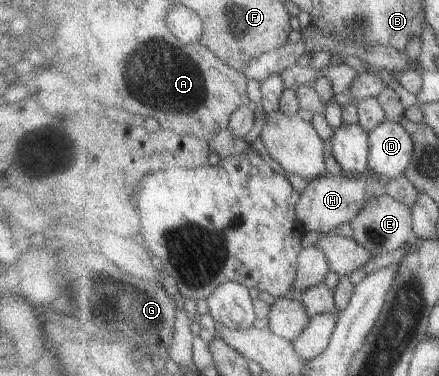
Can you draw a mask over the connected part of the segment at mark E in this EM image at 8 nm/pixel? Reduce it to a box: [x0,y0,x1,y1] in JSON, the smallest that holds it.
[349,195,417,256]

